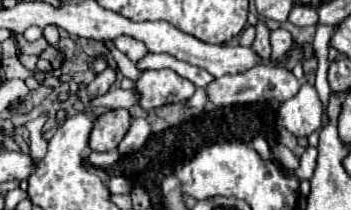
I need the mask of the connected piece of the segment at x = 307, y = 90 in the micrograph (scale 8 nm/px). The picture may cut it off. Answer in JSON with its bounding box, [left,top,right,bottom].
[278,83,322,137]

